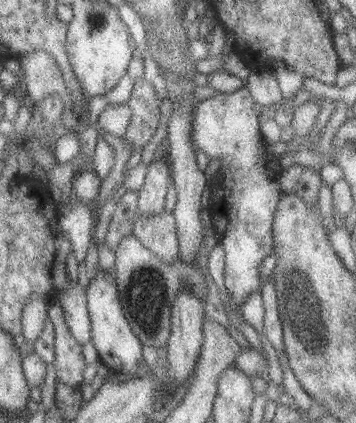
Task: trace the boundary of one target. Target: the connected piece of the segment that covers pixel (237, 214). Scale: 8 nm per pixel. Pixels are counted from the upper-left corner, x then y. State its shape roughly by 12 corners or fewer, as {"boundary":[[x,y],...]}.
{"boundary":[[244,87],[194,105],[223,284],[258,291],[282,196]]}

